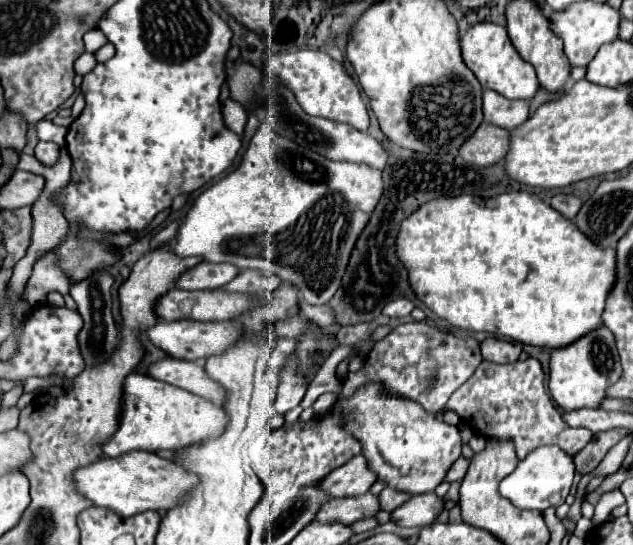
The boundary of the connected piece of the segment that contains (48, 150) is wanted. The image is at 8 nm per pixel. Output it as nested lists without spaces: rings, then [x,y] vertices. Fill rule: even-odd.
[[[39,142],[35,146],[35,158],[43,164],[55,164],[59,158],[59,146],[55,142]]]

